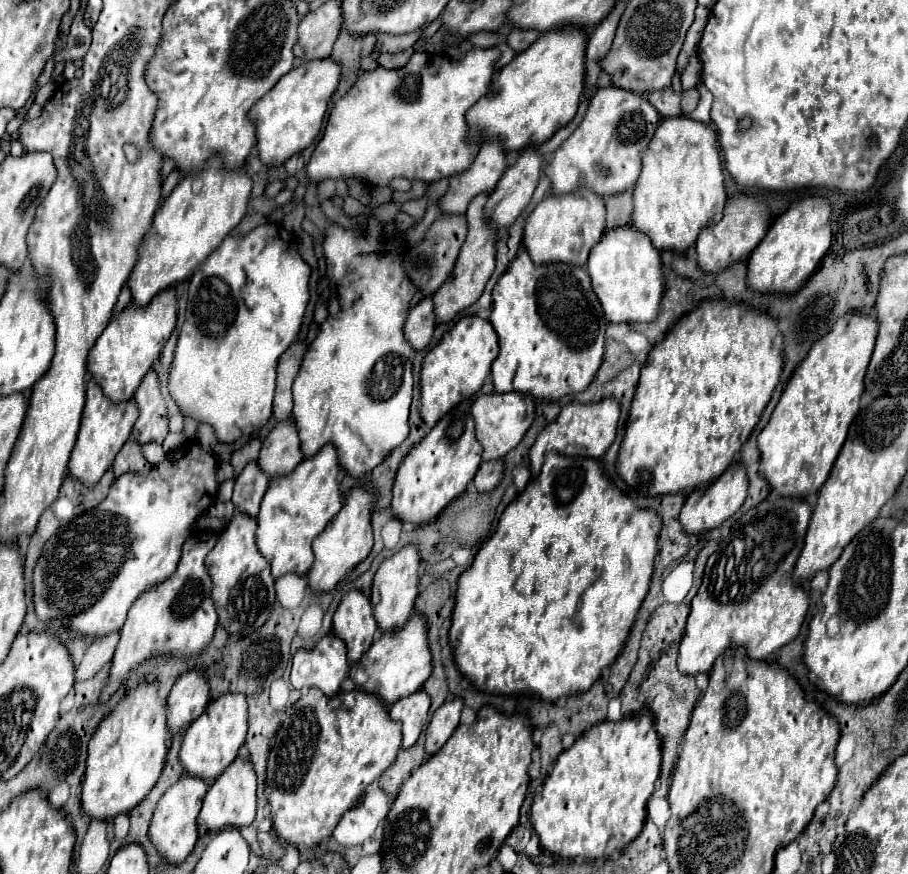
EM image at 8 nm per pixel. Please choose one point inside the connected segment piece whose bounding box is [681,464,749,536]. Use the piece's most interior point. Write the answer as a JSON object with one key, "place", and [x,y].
{"place":[706,508]}

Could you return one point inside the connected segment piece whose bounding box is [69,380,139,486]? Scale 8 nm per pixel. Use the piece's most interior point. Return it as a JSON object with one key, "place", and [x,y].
{"place":[105,427]}

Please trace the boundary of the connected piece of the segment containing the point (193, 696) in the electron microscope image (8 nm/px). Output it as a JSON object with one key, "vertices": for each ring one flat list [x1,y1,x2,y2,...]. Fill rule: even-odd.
{"vertices":[[191,670,183,674,167,698,167,728,177,734,193,720,197,720,209,704,207,678,203,672]]}

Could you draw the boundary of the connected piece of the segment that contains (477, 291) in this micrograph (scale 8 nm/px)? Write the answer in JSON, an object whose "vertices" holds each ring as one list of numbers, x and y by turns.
{"vertices":[[487,192,477,194,471,202,469,208,465,212,467,222,469,222,469,234,465,244,461,246,457,264,451,272,451,276,447,278,447,282,431,296,433,298,433,310,435,310,435,320,437,324,445,324,449,322,457,312,465,310,467,306,475,304,479,300,479,296,483,294,483,288,487,284,487,278,491,278,493,270,495,270,495,228,487,224,485,216,483,216,483,206,487,202]]}

